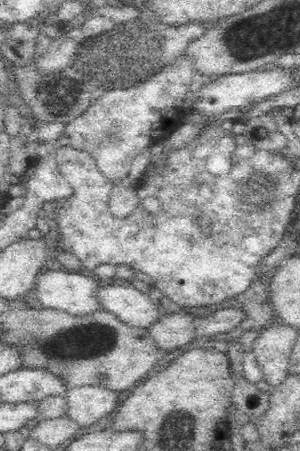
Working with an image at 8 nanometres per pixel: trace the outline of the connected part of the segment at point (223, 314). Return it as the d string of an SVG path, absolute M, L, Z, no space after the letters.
M234 308L216 309L200 316L192 322L192 332L195 336L210 335L216 337L221 332L228 332L233 327L243 323L243 314Z

